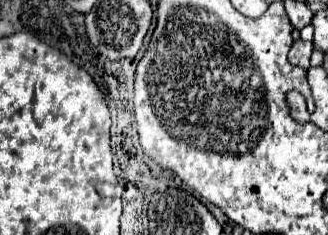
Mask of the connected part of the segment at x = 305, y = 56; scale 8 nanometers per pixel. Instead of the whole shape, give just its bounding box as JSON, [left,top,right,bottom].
[288,41,312,69]

